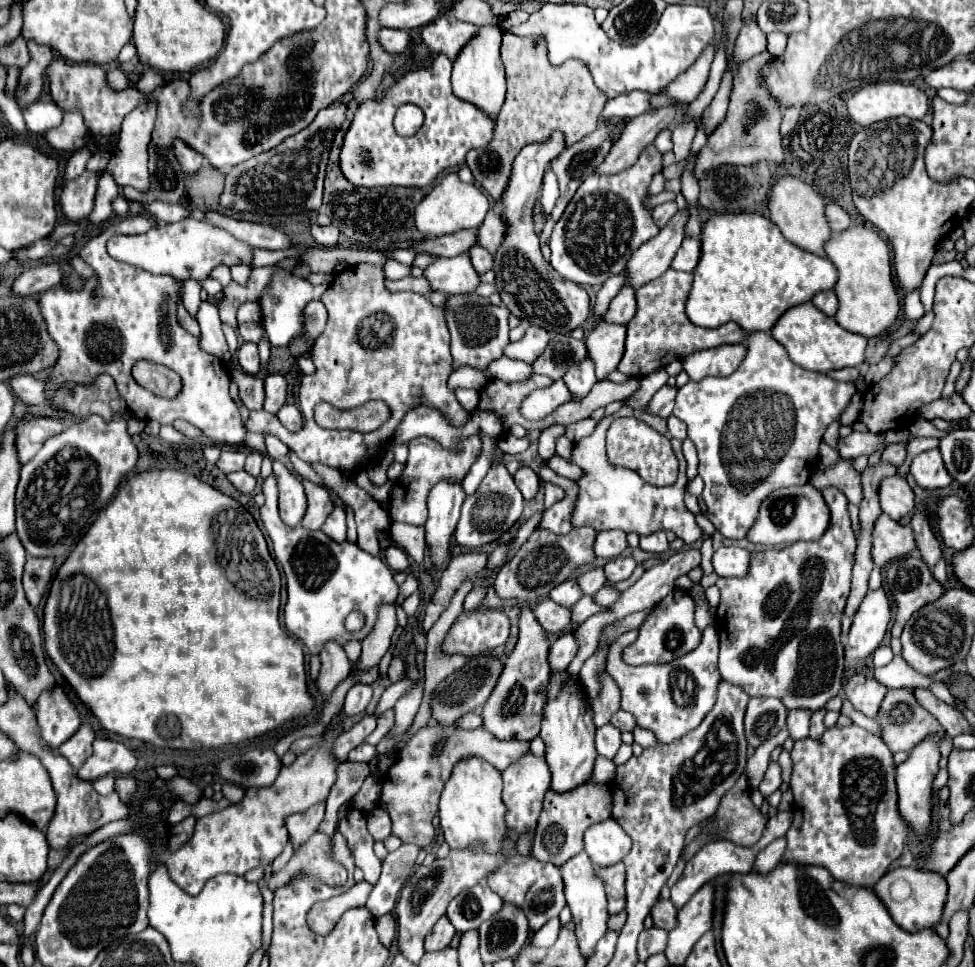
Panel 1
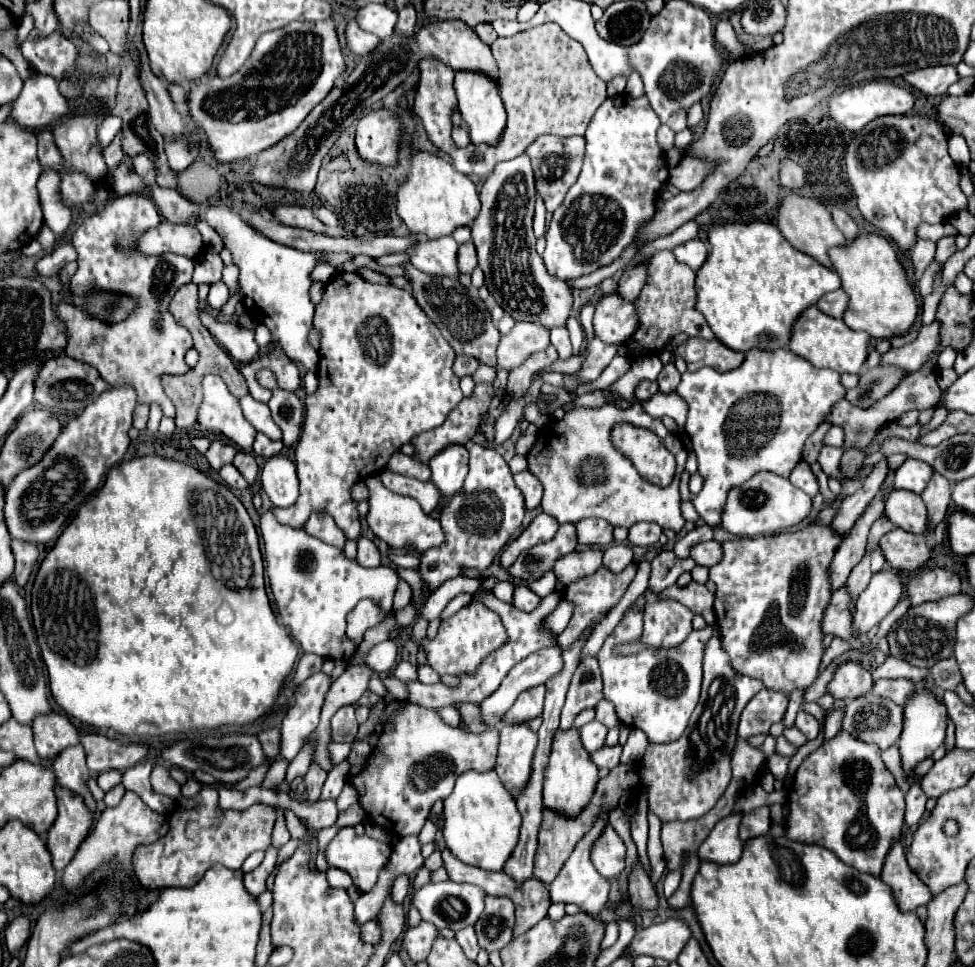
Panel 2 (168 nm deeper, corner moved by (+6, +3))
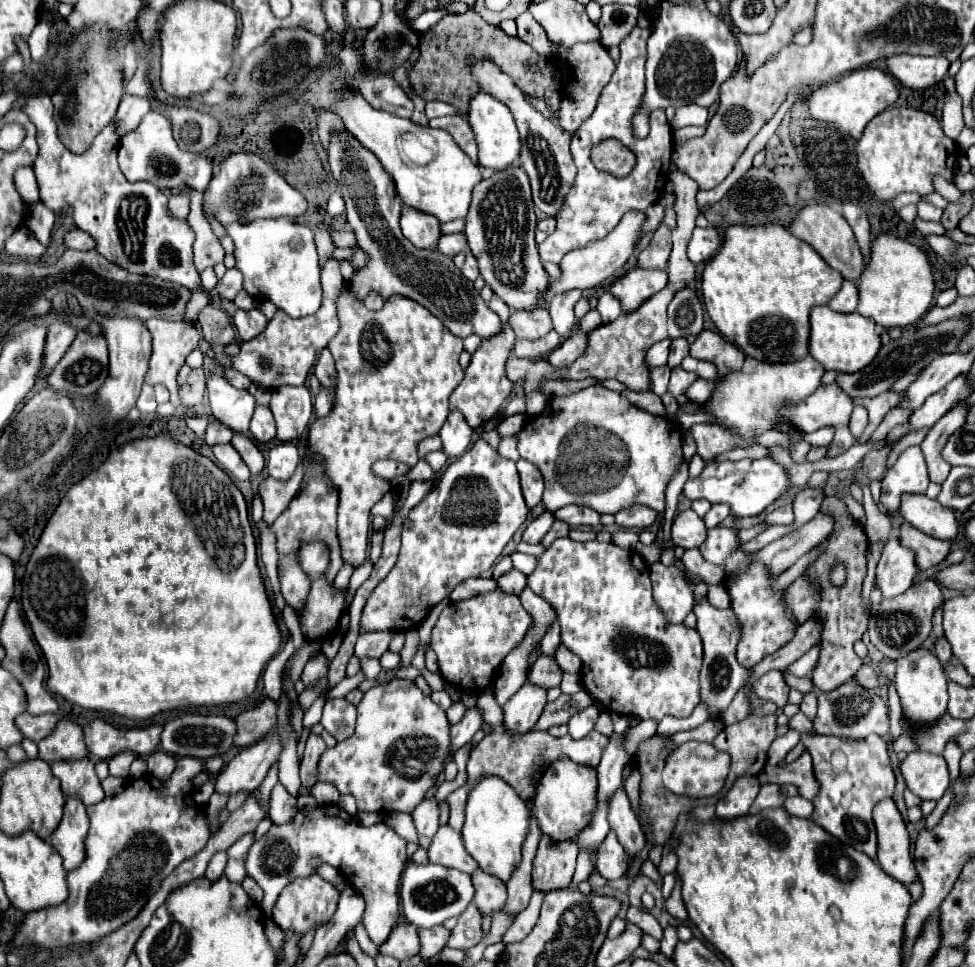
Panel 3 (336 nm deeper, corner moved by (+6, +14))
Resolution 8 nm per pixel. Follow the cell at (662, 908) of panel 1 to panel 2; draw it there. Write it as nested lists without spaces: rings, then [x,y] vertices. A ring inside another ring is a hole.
[[[640,860],[632,866],[632,872],[628,874],[628,896],[630,896],[632,906],[640,906],[644,910],[652,910],[658,906],[656,890],[652,886],[646,870],[642,868]]]

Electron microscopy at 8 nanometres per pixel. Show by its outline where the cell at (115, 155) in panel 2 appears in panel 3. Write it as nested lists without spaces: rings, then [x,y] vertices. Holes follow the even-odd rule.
[[[124,95],[118,111],[116,111],[116,133],[118,137],[124,137],[126,133],[130,133],[132,129],[136,129],[142,121],[142,117],[152,109],[150,97],[132,97],[132,95]]]

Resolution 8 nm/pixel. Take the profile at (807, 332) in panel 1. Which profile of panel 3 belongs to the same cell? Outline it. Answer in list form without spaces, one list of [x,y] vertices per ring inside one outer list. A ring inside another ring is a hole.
[[[818,305],[810,311],[810,339],[808,349],[814,359],[818,359],[824,369],[836,369],[842,373],[854,373],[864,369],[880,349],[880,335],[876,323],[860,313],[838,313],[828,305]]]

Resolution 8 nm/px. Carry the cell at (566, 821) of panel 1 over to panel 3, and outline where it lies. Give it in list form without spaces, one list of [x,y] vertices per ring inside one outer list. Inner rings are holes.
[[[542,835],[532,869],[534,889],[552,891],[568,887],[574,875],[576,857],[578,857],[576,839],[554,841],[552,837]]]

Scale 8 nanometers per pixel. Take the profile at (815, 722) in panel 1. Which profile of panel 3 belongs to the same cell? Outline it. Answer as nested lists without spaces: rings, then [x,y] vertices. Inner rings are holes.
[[[806,693],[802,703],[800,703],[800,711],[808,717],[808,719],[814,719],[816,715],[816,695],[814,693]]]

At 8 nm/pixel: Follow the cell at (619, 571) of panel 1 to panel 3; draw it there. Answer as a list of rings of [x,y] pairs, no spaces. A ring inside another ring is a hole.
[[[630,529],[616,531],[616,533],[612,535],[612,543],[614,543],[614,545],[620,545],[622,549],[634,549],[636,543],[638,543],[638,533],[636,533],[636,531],[630,531]]]

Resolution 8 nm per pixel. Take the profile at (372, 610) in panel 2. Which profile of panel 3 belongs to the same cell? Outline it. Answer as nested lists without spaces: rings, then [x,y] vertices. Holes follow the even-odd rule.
[[[478,437],[474,445],[458,461],[452,461],[448,465],[448,469],[438,479],[436,487],[410,511],[402,531],[402,547],[398,561],[394,569],[388,573],[388,577],[376,585],[376,589],[370,593],[362,609],[360,635],[372,631],[386,631],[394,627],[398,631],[418,627],[422,619],[428,615],[428,611],[436,603],[446,599],[458,583],[482,575],[496,563],[502,549],[518,531],[518,527],[526,521],[526,517],[528,505],[522,497],[520,477],[514,461],[502,457],[482,437]]]

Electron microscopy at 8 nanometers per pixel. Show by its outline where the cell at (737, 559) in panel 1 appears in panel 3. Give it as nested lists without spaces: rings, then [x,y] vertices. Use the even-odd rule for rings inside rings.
[[[692,509],[678,513],[672,523],[672,541],[682,549],[698,549],[706,541],[706,533],[704,521]]]

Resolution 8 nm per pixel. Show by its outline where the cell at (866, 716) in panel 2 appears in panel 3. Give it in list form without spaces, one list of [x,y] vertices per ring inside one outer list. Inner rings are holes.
[[[844,683],[834,691],[818,695],[818,715],[814,719],[814,731],[820,735],[846,735],[854,739],[864,739],[870,733],[884,737],[888,729],[888,707],[884,699],[872,689]]]

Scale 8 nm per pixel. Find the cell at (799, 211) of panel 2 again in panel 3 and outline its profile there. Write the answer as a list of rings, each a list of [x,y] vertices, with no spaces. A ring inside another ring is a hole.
[[[810,203],[804,205],[798,215],[794,217],[792,225],[790,225],[790,233],[802,241],[806,241],[810,247],[814,247],[814,251],[820,253],[820,257],[838,273],[842,273],[844,279],[856,281],[858,275],[862,273],[864,267],[864,259],[860,253],[860,247],[856,243],[856,237],[848,225],[848,221],[842,217],[842,213],[834,211],[832,207],[824,205],[824,203]]]

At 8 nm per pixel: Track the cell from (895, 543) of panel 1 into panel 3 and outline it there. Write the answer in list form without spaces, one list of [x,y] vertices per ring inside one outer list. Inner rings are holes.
[[[902,523],[898,527],[898,539],[904,547],[914,551],[918,569],[928,569],[932,565],[938,565],[950,551],[948,541],[928,537],[926,533],[914,529],[910,523]]]

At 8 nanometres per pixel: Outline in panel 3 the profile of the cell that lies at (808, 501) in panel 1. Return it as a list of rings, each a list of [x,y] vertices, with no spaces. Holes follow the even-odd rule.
[[[740,459],[706,463],[698,479],[688,479],[684,485],[684,495],[688,499],[708,499],[710,503],[726,503],[734,517],[756,517],[776,499],[780,499],[790,489],[788,471],[772,459]]]

